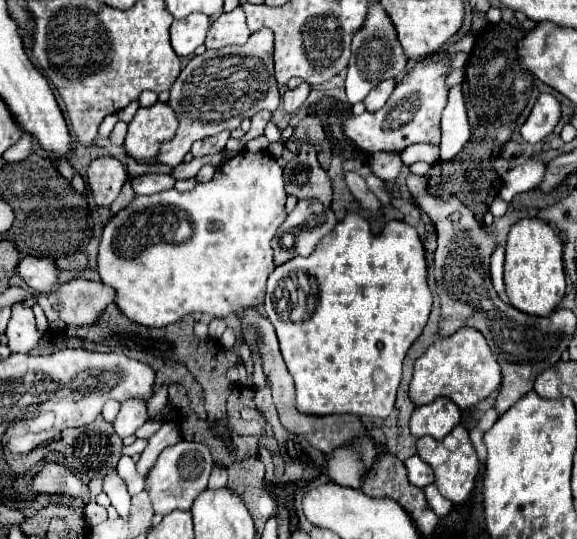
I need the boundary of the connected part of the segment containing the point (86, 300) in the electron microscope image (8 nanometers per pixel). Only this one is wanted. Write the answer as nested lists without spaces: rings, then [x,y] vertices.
[[[78,278],[60,284],[52,294],[40,294],[34,298],[46,312],[48,322],[62,320],[66,326],[90,326],[100,320],[110,304],[114,304],[116,290],[102,282]]]

